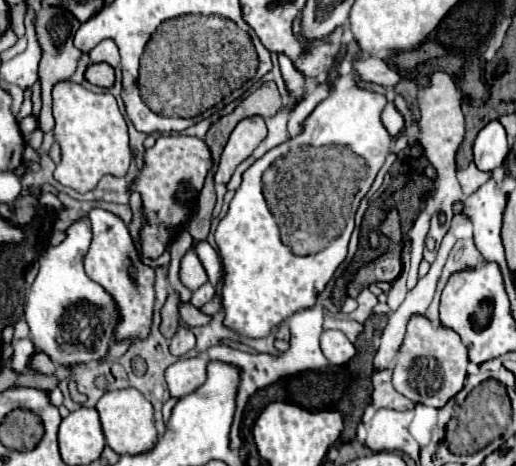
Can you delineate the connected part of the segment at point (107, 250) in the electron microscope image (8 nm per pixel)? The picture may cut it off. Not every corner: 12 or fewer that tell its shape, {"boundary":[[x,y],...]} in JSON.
{"boundary":[[91,210],[85,272],[117,302],[115,338],[145,338],[155,270],[119,216]]}

